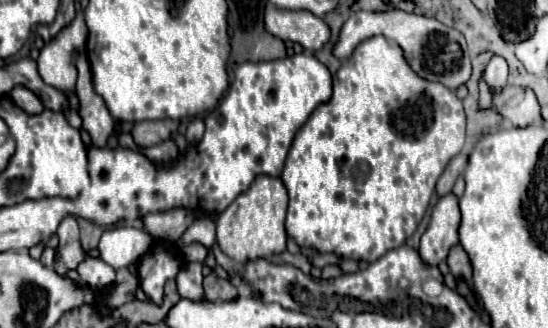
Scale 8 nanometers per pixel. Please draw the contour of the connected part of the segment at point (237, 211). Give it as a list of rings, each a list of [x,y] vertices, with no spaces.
[[[270,175],[256,177],[254,183],[216,217],[216,241],[220,249],[236,263],[246,263],[250,259],[282,253],[286,249],[288,239],[284,229],[286,207],[288,191],[284,189],[284,181],[280,181],[280,177]]]

